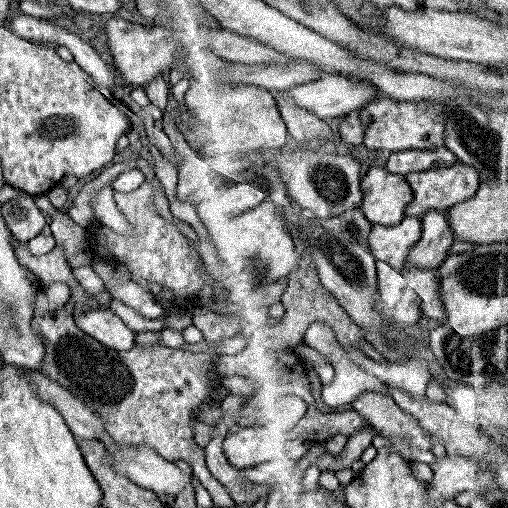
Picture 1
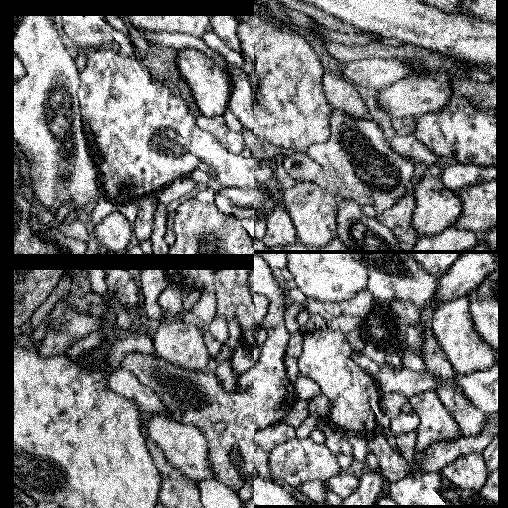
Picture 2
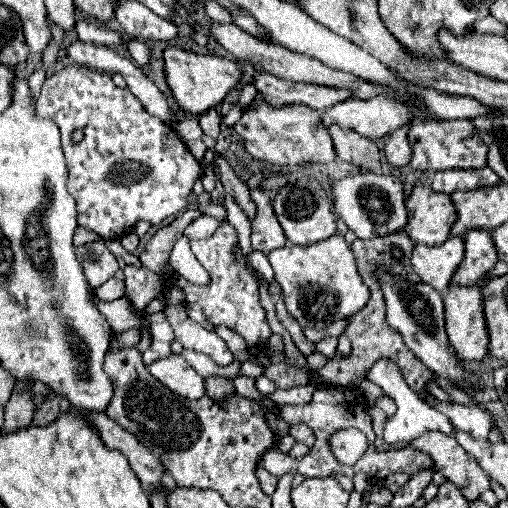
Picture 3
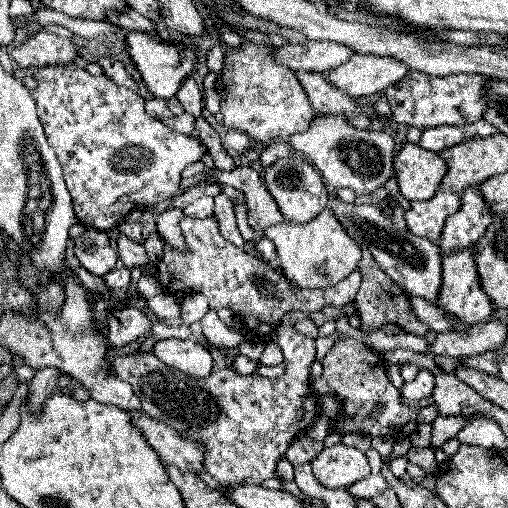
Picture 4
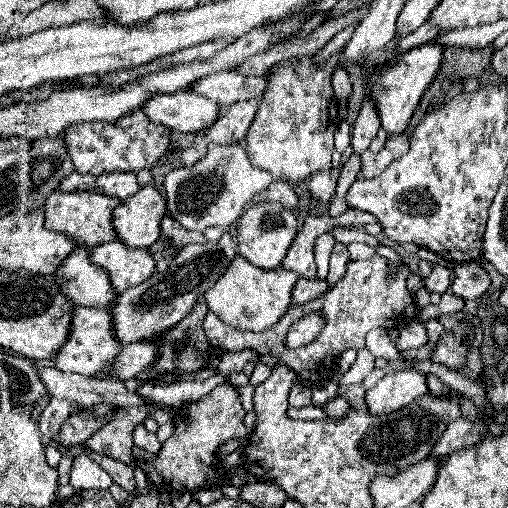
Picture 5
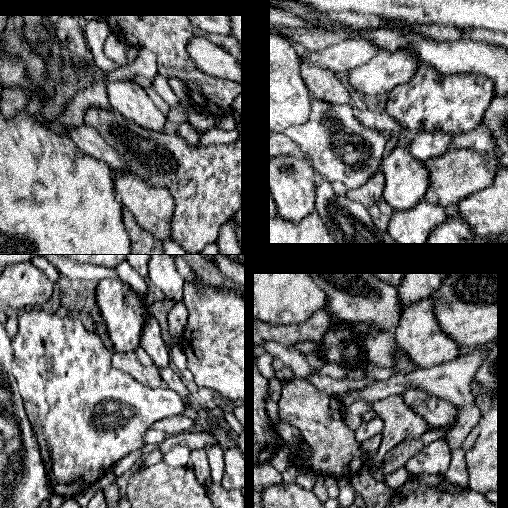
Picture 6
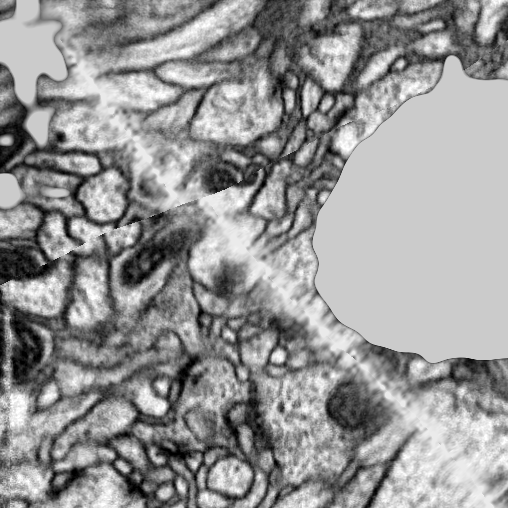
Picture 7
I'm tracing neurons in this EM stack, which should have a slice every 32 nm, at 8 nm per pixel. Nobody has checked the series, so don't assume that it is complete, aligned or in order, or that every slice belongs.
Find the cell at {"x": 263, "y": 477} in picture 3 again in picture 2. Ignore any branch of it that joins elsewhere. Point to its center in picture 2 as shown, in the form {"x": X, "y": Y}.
{"x": 279, "y": 433}

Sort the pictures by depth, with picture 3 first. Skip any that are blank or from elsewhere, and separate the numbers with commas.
3, 1, 7, 4, 5, 6, 2

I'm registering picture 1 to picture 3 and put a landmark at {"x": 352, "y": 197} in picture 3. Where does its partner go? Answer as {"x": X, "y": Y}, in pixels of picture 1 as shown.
{"x": 308, "y": 180}

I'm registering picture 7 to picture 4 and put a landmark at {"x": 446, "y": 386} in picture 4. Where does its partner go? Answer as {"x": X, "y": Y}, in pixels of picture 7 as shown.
{"x": 122, "y": 403}

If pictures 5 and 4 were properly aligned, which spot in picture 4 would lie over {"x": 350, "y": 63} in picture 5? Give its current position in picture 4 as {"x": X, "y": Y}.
{"x": 203, "y": 42}

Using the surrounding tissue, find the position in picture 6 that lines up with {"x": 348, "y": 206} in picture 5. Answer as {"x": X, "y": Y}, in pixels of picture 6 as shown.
{"x": 181, "y": 412}

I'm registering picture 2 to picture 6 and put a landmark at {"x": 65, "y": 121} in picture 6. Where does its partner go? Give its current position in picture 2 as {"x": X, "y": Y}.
{"x": 100, "y": 365}

